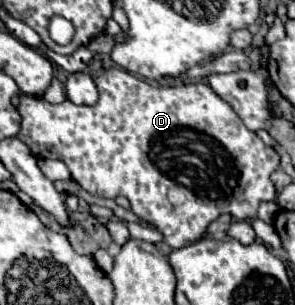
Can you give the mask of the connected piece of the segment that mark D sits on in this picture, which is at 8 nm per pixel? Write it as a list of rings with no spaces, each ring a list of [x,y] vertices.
[[[109,68],[103,74],[95,76],[94,80],[97,90],[99,90],[99,100],[93,106],[77,106],[69,98],[65,98],[61,104],[51,104],[47,100],[21,100],[17,106],[17,110],[21,114],[21,130],[19,130],[17,138],[21,142],[25,142],[37,158],[57,158],[57,160],[65,162],[71,172],[71,178],[77,184],[81,184],[89,194],[101,196],[101,198],[113,198],[113,200],[117,196],[125,196],[131,202],[131,210],[137,216],[153,222],[163,234],[167,234],[165,242],[171,248],[181,248],[189,242],[199,240],[205,234],[205,228],[223,212],[231,214],[235,220],[251,220],[257,214],[259,202],[275,200],[277,190],[275,190],[275,184],[269,180],[269,176],[279,168],[277,152],[271,146],[265,146],[263,140],[255,132],[249,132],[249,128],[245,128],[245,124],[241,124],[241,118],[237,116],[237,112],[233,112],[233,108],[229,108],[229,104],[225,104],[225,100],[221,100],[221,96],[217,96],[209,88],[209,84],[197,82],[197,84],[185,84],[185,86],[151,86],[151,84],[143,82],[143,78],[133,76],[131,72],[121,70],[121,68]]]

